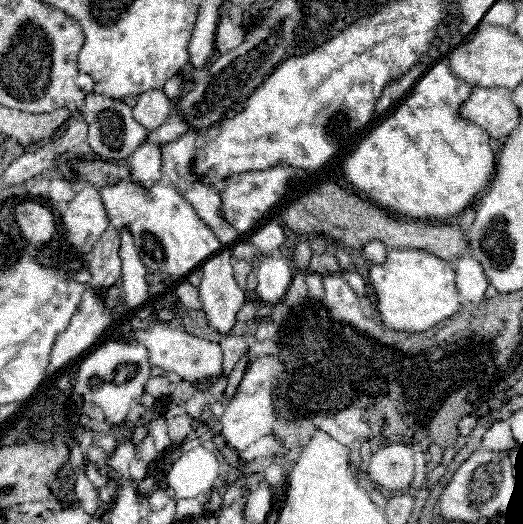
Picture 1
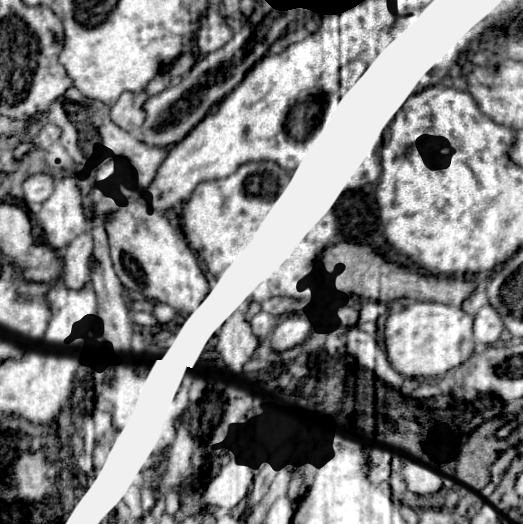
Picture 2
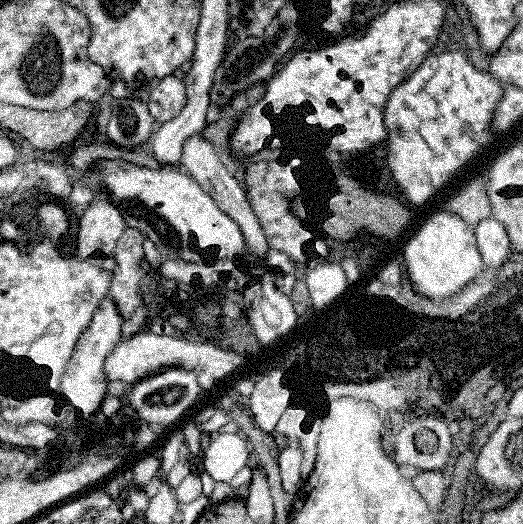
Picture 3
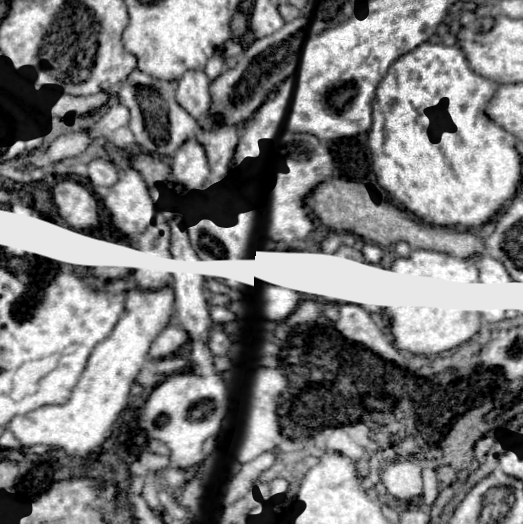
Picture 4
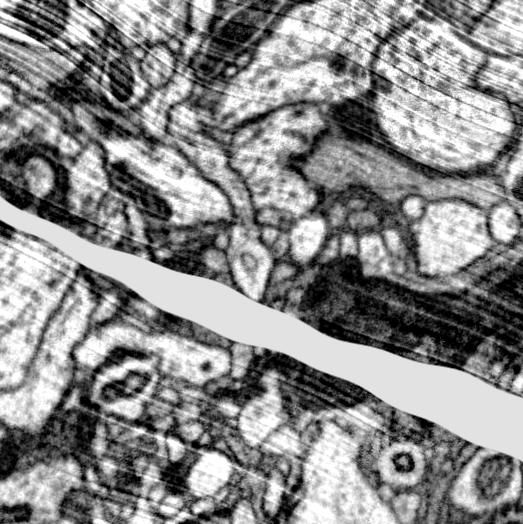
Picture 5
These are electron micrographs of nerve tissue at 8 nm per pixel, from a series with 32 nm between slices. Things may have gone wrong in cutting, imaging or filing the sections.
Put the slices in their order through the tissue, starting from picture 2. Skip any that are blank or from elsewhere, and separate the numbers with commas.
2, 4, 1, 5, 3

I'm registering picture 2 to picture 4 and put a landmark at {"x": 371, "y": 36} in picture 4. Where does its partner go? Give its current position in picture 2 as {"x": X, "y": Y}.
{"x": 338, "y": 54}

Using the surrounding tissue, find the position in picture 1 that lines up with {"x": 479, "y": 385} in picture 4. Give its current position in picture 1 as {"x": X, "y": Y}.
{"x": 461, "y": 364}

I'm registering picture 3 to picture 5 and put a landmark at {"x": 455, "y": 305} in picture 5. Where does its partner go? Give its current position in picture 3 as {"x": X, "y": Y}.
{"x": 450, "y": 333}

